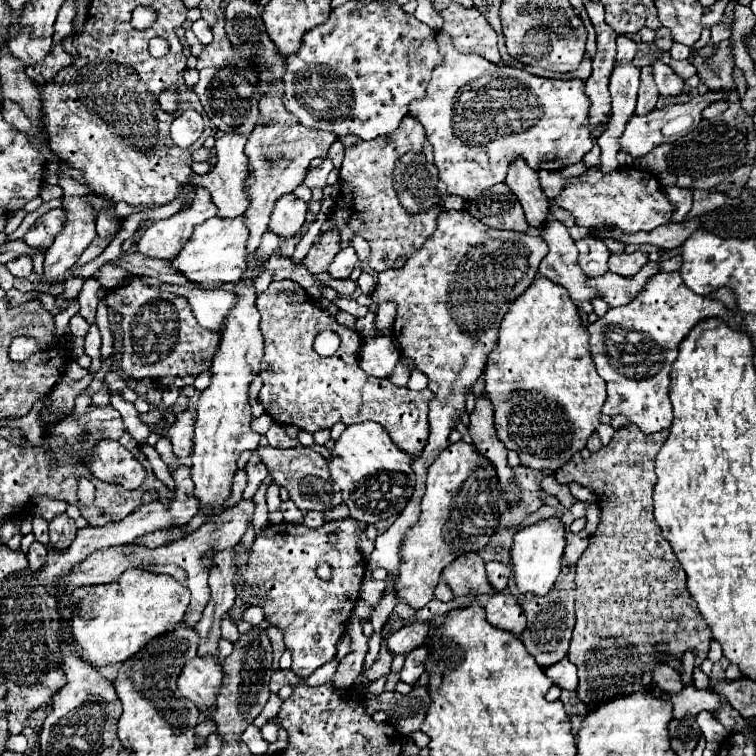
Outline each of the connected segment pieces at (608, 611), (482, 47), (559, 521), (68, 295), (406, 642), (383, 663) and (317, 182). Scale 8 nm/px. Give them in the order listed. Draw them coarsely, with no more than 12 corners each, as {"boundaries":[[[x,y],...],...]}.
{"boundaries":[[[668,431],[554,471],[602,511],[568,659],[586,709],[712,641],[652,517]],[[452,3],[444,31],[462,53],[502,63],[496,31],[478,9]],[[550,517],[514,535],[516,585],[546,595],[558,573],[566,528]],[[84,279],[64,281],[64,293],[56,297],[56,305],[74,299]],[[406,625],[386,639],[392,655],[406,655],[424,643],[430,625]],[[380,649],[376,663],[366,671],[368,681],[390,673],[390,653]],[[326,157],[320,169],[308,171],[302,185],[322,189],[334,165]]]}

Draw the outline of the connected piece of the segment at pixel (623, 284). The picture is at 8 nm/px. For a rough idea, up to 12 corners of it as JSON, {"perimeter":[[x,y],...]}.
{"perimeter":[[648,261],[638,275],[606,273],[590,279],[602,291],[608,307],[628,305],[658,273]]}

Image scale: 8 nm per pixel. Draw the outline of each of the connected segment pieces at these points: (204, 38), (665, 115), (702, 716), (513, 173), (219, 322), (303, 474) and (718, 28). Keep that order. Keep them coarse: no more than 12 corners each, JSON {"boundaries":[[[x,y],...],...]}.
{"boundaries":[[[204,19],[192,25],[194,35],[202,45],[212,41],[210,25]],[[726,89],[634,115],[622,149],[642,157],[694,131]],[[710,711],[696,716],[707,742],[723,743],[729,733]],[[526,161],[510,165],[506,183],[528,225],[548,223],[550,205]],[[142,277],[150,287],[184,297],[200,327],[222,329],[234,293],[168,285]],[[310,447],[254,451],[302,513],[342,505]],[[732,23],[712,25],[710,43],[716,45],[722,39],[728,39],[732,33]]]}

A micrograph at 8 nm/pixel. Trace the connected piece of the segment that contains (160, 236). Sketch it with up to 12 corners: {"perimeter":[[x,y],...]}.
{"perimeter":[[194,191],[192,203],[154,221],[136,247],[170,261],[194,227],[216,217],[210,191]]}

